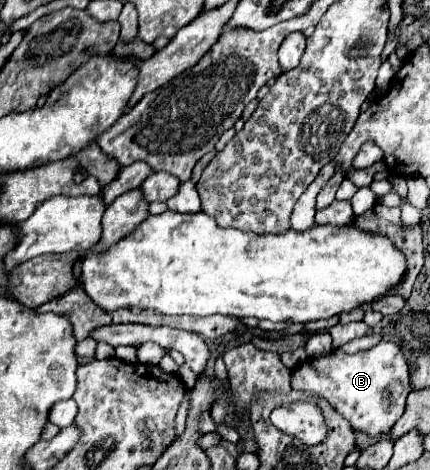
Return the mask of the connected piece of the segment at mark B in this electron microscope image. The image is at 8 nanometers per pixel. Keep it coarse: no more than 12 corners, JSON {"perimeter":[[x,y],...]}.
{"perimeter":[[400,347],[336,349],[292,371],[352,429],[392,429],[412,391]]}

